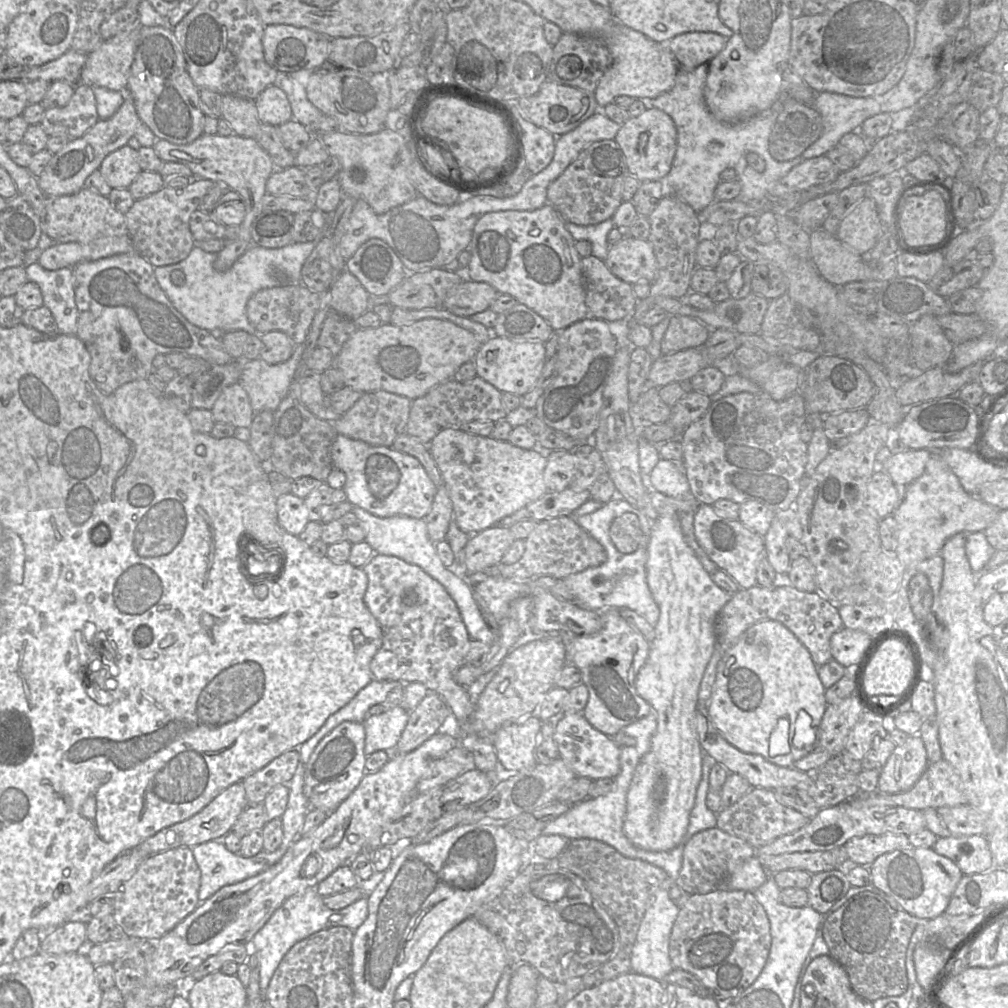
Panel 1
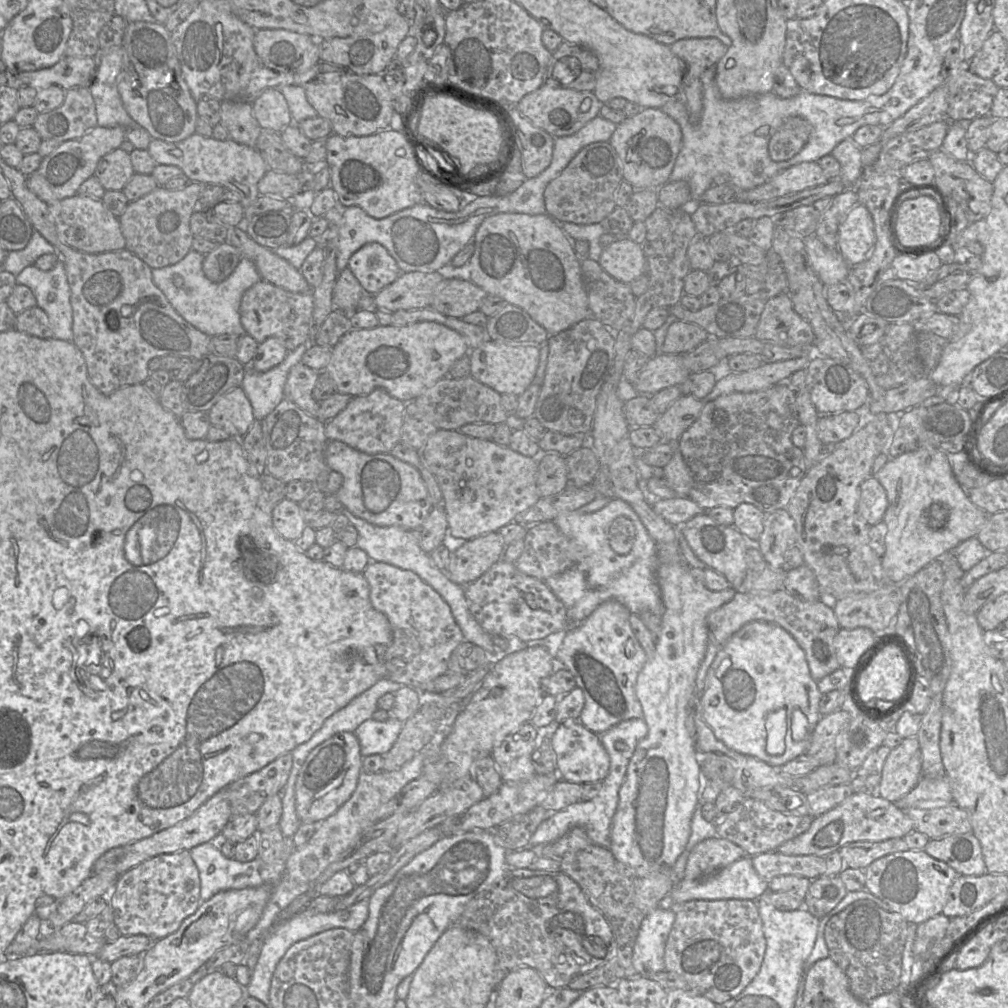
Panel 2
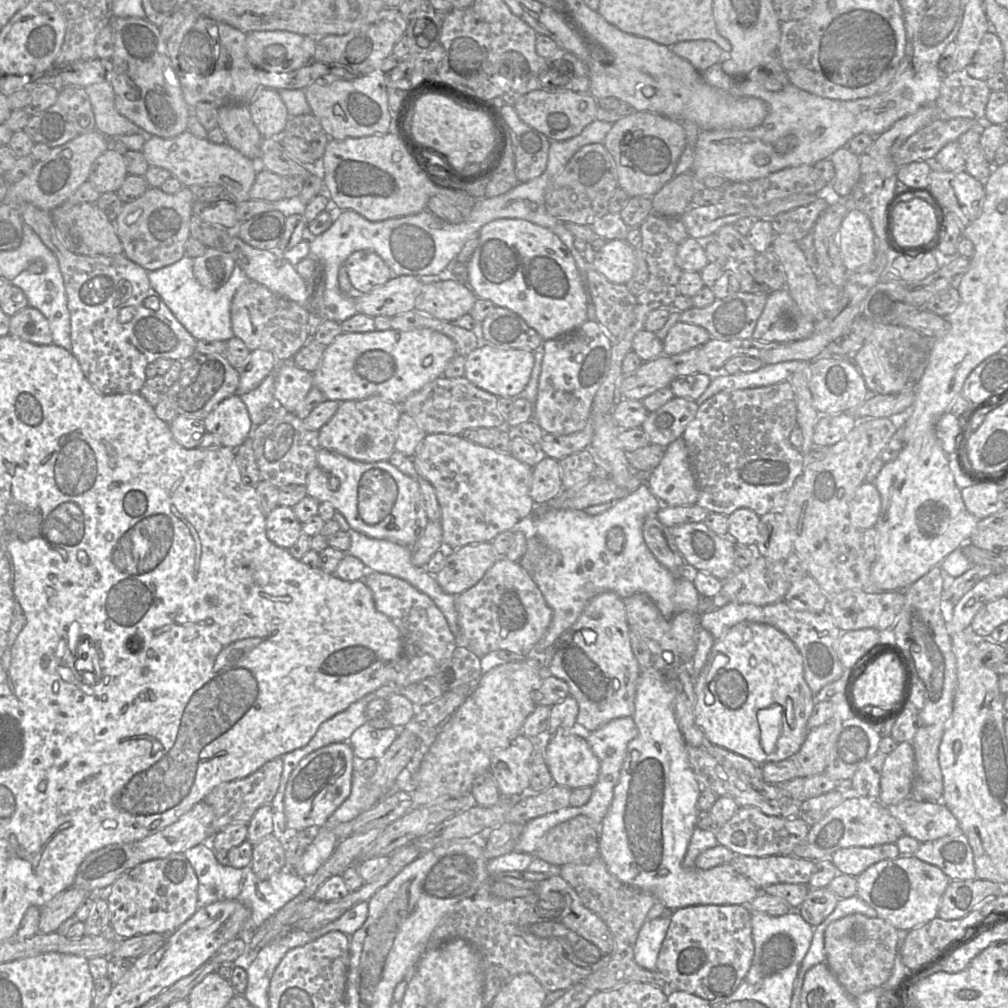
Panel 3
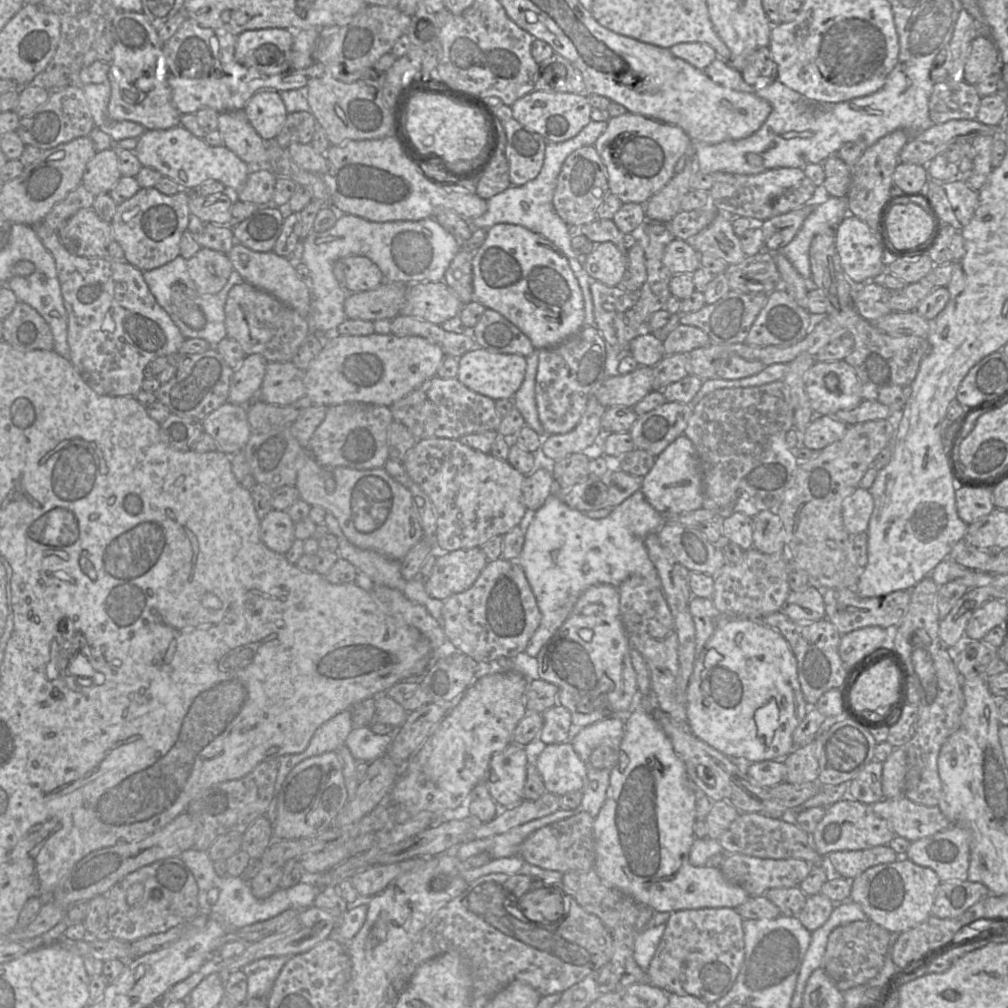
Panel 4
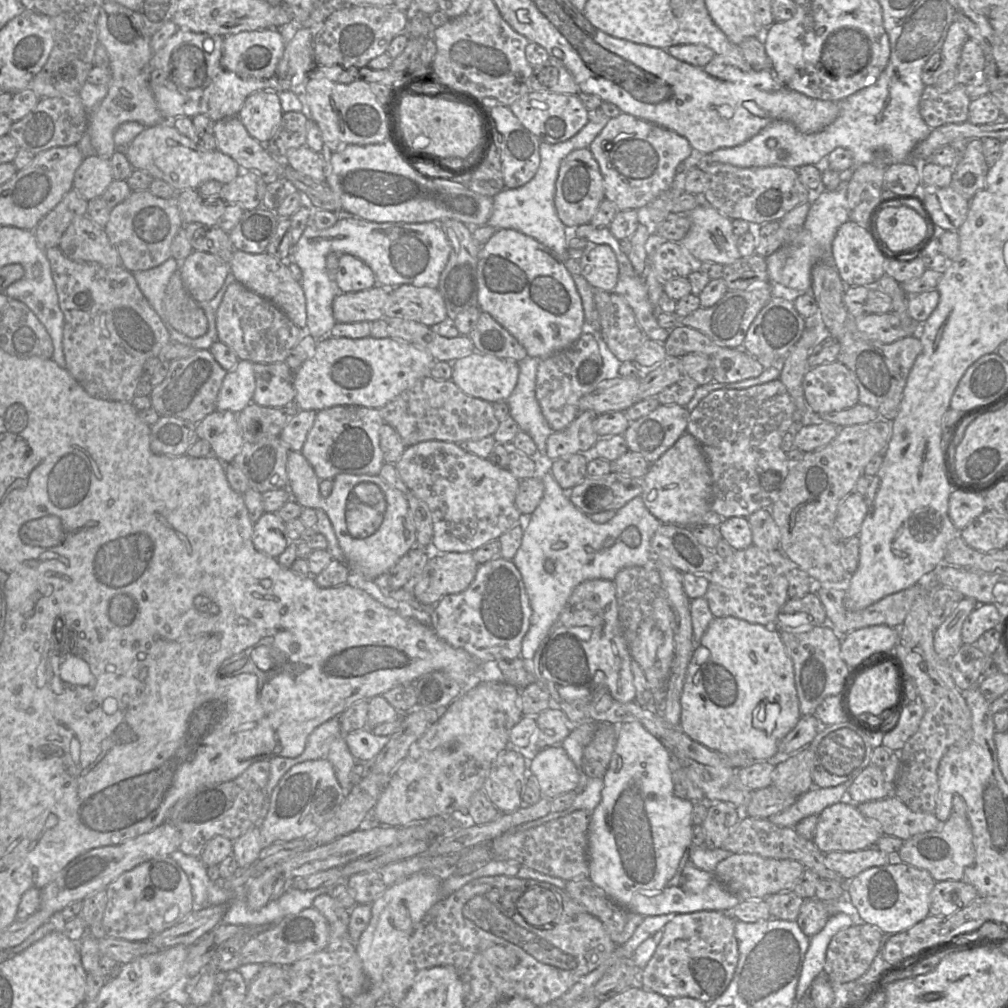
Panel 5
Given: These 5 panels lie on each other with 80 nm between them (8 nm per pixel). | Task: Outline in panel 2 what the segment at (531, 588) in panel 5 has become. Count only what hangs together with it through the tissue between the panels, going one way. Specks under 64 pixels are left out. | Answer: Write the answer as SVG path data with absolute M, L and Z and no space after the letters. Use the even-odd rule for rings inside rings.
M614 497L602 509L588 514L566 512L553 521L563 534L575 540L586 550L583 560L567 571L544 580L553 594L566 608L570 625L582 623L601 603L616 600L631 614L638 617L644 612L655 616L664 614L660 587L657 582L656 543L649 535L638 514L625 501ZM624 516L629 518L636 529L636 538L627 555L618 555L610 547L608 532L612 521Z

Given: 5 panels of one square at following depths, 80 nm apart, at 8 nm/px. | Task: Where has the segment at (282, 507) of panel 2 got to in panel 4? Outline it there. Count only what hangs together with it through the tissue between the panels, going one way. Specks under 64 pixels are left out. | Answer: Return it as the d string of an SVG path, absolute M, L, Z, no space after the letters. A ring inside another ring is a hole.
M272 509L260 523L261 541L272 551L284 555L295 538L294 521L286 511Z

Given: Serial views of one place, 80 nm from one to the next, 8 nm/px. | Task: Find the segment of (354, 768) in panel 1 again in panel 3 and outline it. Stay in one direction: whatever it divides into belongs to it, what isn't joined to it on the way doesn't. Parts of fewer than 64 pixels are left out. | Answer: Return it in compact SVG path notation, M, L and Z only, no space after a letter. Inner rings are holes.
M349 742L332 743L304 757L292 771L284 794L286 826L290 832L322 827L350 795L355 756Z

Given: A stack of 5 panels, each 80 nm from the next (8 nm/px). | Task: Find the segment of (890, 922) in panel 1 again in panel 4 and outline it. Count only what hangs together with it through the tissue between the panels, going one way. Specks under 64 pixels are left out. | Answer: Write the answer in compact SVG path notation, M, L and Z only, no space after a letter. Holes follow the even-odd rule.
M857 920L836 927L829 935L822 968L842 992L866 984L881 970L891 933L875 922Z

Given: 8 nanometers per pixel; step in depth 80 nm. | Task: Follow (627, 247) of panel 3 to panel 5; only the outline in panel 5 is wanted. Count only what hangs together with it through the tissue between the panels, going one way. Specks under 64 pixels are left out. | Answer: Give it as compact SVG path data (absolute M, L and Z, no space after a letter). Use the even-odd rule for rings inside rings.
M593 245L579 263L581 274L594 289L613 291L618 280L619 265L609 245Z

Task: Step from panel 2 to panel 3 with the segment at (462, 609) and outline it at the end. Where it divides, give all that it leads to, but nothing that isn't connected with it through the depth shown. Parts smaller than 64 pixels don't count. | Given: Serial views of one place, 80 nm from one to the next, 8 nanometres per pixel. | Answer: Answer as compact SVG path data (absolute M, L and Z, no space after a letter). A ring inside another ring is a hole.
M336 511L335 515L333 516L332 520L335 520L339 523L342 531L346 531L349 533L349 536L351 539L351 544L350 544L350 548L348 549L348 551L345 554L350 554L350 555L355 556L358 559L360 559L364 563L364 565L367 567L367 571L374 571L374 572L379 572L379 573L383 573L383 574L388 574L388 575L403 579L403 580L409 582L411 585L413 585L420 592L428 595L434 601L434 603L440 609L440 611L444 614L451 632L456 637L457 646L458 646L458 641L461 641L461 632L460 632L460 628L458 625L457 611L455 608L456 596L445 593L441 589L441 587L438 585L435 576L429 574L425 570L425 567L416 567L415 565L413 565L413 563L411 561L411 547L403 546L403 545L388 541L388 540L373 539L373 538L367 537L366 535L361 534L361 533L351 529L347 523L347 521L345 520L345 518L337 511Z

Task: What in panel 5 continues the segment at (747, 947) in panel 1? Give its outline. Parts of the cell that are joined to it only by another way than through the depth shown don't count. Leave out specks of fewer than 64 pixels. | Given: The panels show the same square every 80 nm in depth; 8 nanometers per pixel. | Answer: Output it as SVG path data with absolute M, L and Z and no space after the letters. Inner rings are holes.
M704 910L674 915L664 926L653 956L640 970L638 984L668 999L691 997L710 1003L727 989L738 964L736 921L729 912L724 911Z

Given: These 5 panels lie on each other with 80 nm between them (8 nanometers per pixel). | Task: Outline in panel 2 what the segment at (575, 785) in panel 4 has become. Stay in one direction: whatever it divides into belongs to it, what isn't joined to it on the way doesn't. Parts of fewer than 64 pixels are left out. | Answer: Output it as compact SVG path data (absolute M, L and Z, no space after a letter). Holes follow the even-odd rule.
M568 719L559 725L552 737L552 747L557 756L556 772L561 780L584 785L602 782L608 775L609 754L599 735L587 729L579 719Z

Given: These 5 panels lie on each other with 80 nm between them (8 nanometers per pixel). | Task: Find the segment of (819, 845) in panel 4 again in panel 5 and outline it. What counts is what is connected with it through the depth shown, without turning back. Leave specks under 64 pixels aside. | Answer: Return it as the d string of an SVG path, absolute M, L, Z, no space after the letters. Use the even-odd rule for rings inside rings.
M840 801L818 815L814 844L824 854L852 852L875 846L884 835L881 824L864 816L857 804Z

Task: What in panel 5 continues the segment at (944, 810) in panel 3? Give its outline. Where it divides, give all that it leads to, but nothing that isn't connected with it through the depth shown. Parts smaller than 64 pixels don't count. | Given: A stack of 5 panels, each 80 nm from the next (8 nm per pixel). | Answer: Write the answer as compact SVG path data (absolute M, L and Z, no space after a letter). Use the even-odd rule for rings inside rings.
M894 795L880 800L857 804L858 810L866 817L877 820L884 835L906 841L911 837L941 828L941 822L934 813L915 812Z

